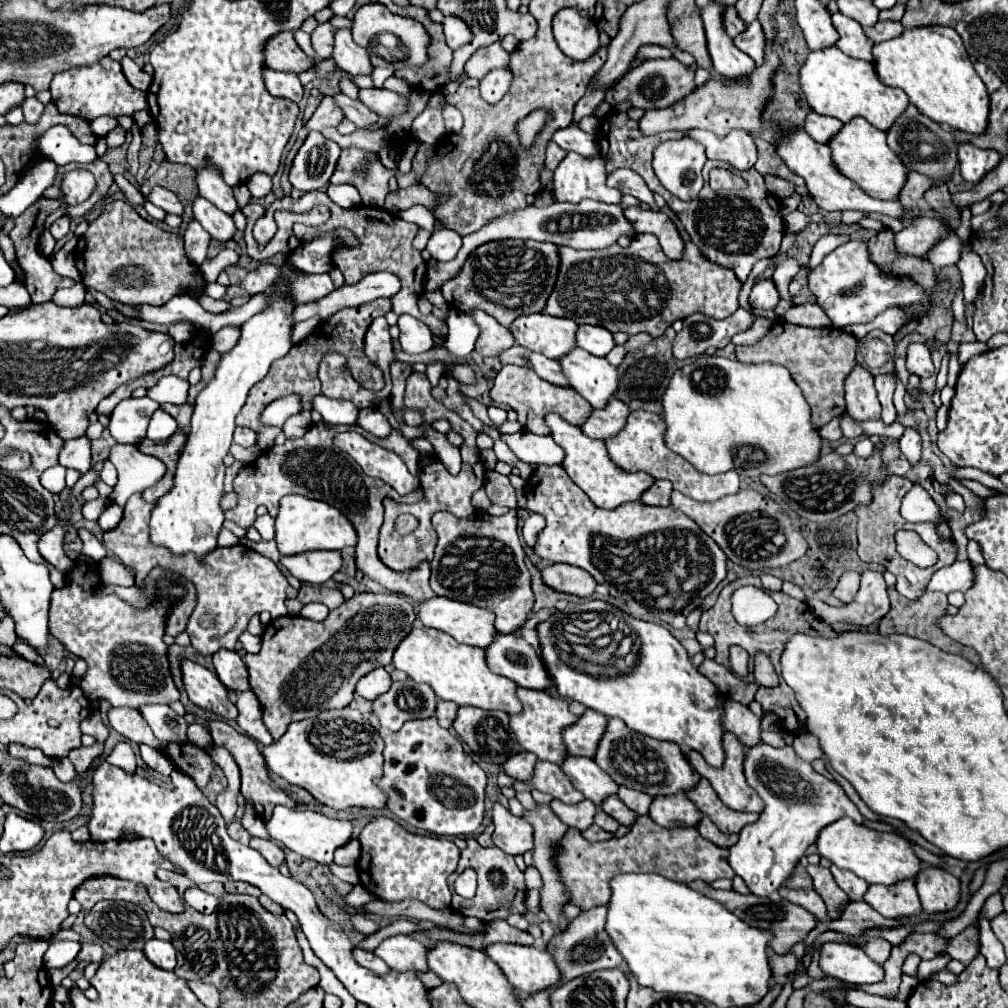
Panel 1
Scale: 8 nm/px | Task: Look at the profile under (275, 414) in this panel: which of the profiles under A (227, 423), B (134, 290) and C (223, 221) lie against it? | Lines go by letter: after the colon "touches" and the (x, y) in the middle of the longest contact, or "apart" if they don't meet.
A: apart
B: apart
C: apart

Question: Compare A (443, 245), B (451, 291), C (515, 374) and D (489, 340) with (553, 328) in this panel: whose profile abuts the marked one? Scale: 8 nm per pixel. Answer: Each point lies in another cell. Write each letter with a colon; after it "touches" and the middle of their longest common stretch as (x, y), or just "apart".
A: apart
B: touches (524, 315)
C: apart
D: touches (511, 335)

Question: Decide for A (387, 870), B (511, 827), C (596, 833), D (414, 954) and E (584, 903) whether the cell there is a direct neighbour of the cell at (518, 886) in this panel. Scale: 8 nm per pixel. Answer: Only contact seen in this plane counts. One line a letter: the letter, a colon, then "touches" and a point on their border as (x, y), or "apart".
A: touches (457, 862)
B: touches (502, 850)
C: apart
D: apart
E: apart

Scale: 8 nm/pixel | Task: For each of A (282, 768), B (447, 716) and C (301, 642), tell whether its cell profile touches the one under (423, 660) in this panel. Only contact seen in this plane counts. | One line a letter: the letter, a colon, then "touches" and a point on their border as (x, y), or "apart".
A: apart
B: touches (451, 701)
C: touches (398, 643)

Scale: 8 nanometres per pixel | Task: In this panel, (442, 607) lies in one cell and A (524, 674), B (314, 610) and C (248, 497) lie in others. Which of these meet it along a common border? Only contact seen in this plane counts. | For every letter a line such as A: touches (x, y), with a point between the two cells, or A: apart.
A: touches (492, 640)
B: apart
C: touches (425, 598)

